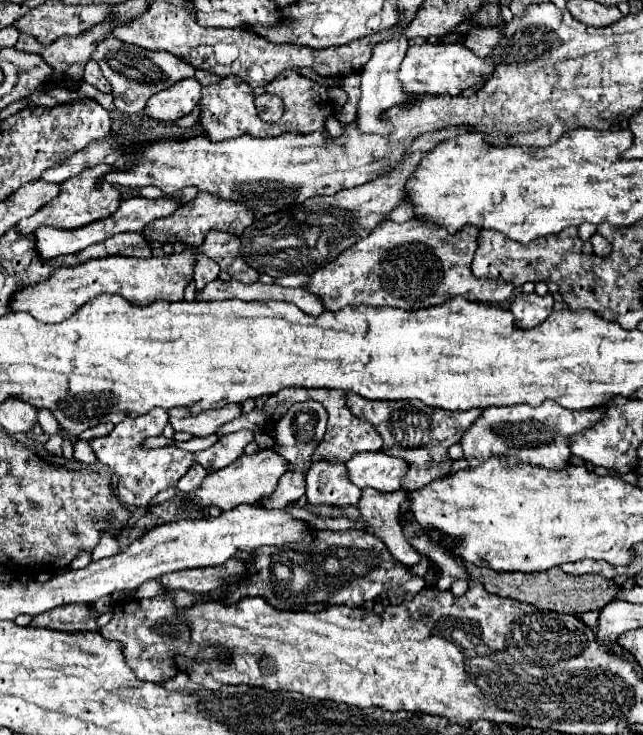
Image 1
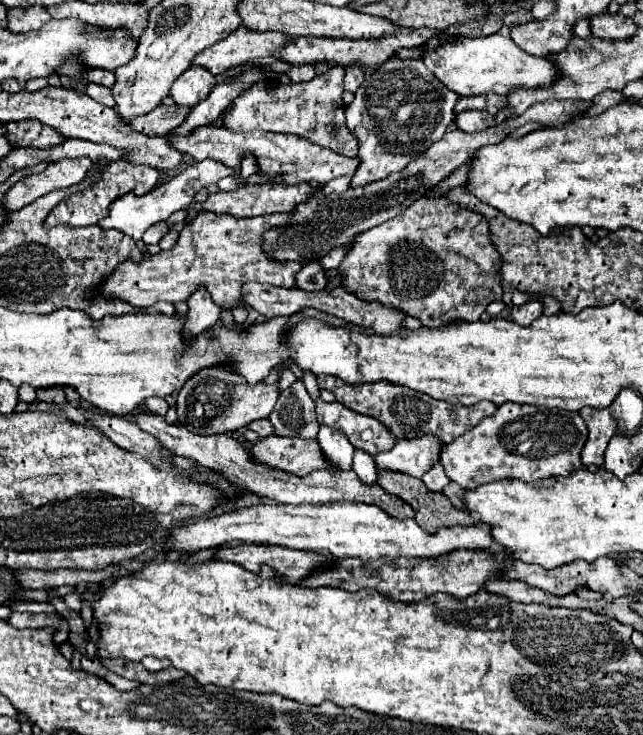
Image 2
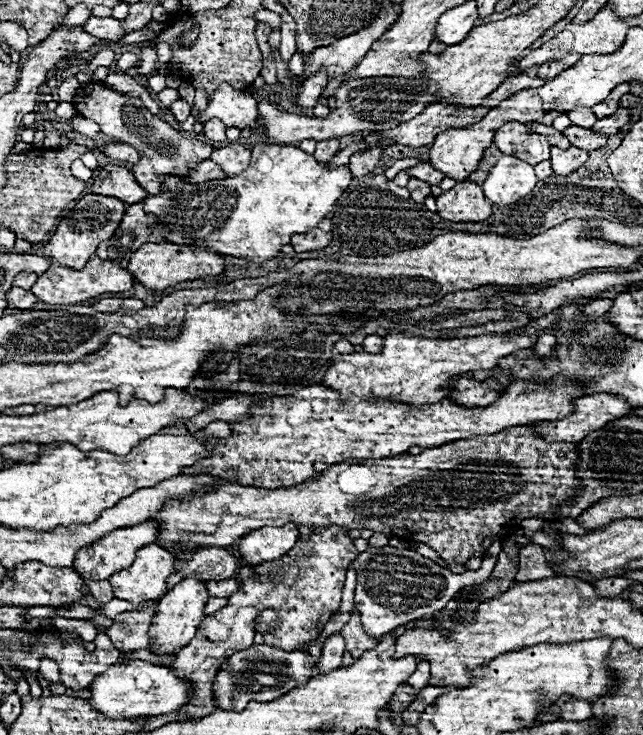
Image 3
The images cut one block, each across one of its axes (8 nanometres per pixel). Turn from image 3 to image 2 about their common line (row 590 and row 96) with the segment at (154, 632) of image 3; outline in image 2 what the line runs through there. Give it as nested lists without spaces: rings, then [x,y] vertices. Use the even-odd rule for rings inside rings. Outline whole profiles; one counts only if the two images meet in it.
[[[190,66],[186,72],[182,72],[182,76],[178,76],[178,80],[172,84],[170,88],[170,96],[174,98],[174,102],[178,106],[188,106],[192,108],[194,104],[202,102],[210,90],[214,88],[216,78],[200,66]]]

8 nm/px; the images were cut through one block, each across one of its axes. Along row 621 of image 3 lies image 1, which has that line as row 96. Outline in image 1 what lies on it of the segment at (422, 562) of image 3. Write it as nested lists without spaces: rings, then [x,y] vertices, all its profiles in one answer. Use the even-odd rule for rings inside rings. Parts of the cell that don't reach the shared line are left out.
[[[392,38],[384,44],[378,44],[372,50],[370,62],[366,64],[366,68],[362,68],[362,98],[358,102],[358,112],[356,112],[356,128],[360,132],[388,136],[394,126],[390,124],[390,120],[384,120],[382,116],[392,106],[404,104],[406,100],[412,98],[408,92],[402,92],[402,84],[398,84],[398,68],[406,54],[406,48],[408,48],[408,40],[404,40],[404,38]]]

